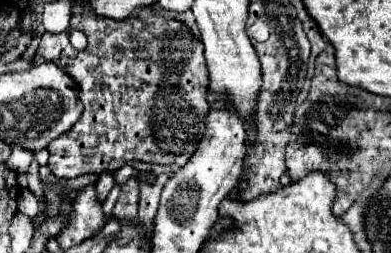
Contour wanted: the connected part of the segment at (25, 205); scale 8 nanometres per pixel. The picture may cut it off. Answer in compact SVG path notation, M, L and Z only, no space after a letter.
M19 190L19 200L17 200L17 210L27 214L27 216L35 216L39 210L39 198L29 190Z

